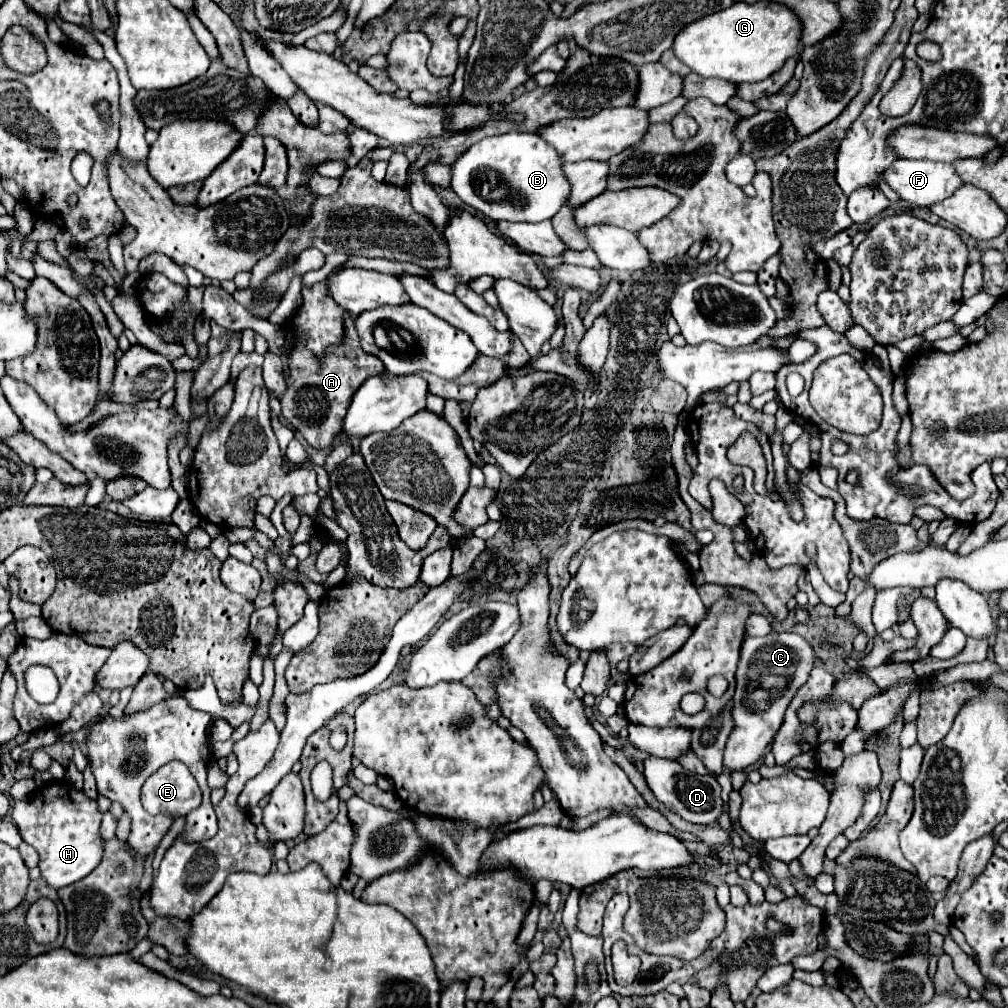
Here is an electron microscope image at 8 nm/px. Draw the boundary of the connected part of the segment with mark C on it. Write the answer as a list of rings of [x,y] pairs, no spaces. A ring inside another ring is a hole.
[[[772,632],[742,642],[734,694],[734,730],[724,750],[724,766],[728,770],[746,770],[762,758],[784,722],[788,704],[798,688],[808,680],[810,670],[814,668],[814,658],[816,654],[810,644],[794,632]]]

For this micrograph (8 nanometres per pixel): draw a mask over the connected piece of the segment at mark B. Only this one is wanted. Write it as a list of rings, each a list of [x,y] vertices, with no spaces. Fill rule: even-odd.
[[[506,132],[484,138],[470,146],[452,164],[452,190],[464,204],[470,204],[494,222],[542,222],[550,220],[570,196],[570,182],[562,174],[562,160],[554,146],[528,132]],[[500,182],[510,186],[508,198],[502,202],[488,202],[482,190],[494,190]]]

